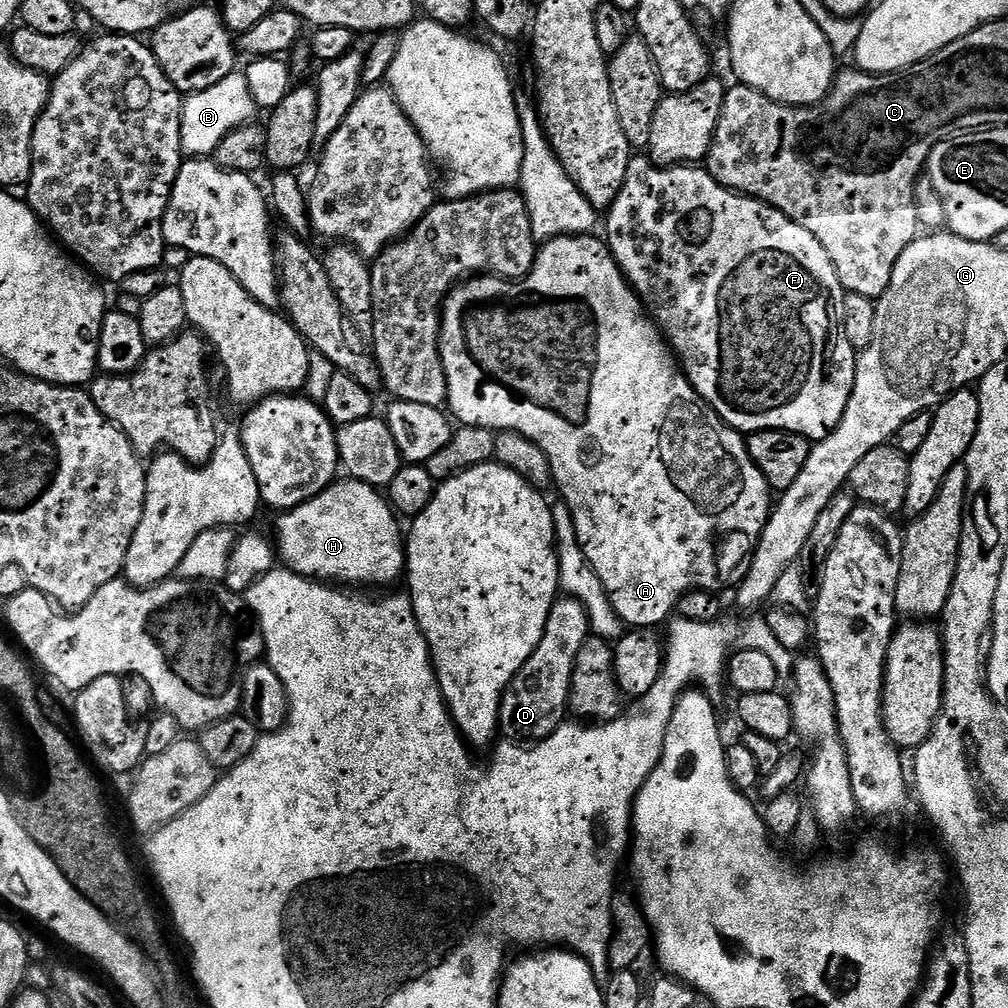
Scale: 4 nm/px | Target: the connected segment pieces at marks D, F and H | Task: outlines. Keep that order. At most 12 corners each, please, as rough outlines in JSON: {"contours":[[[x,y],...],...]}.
{"contours":[[[561,595],[542,642],[505,690],[508,742],[554,735],[570,709],[574,660],[592,632]],[[630,162],[606,243],[741,434],[836,429],[858,353],[810,230]],[[337,479],[279,519],[290,572],[336,586],[405,575],[387,495]]]}

